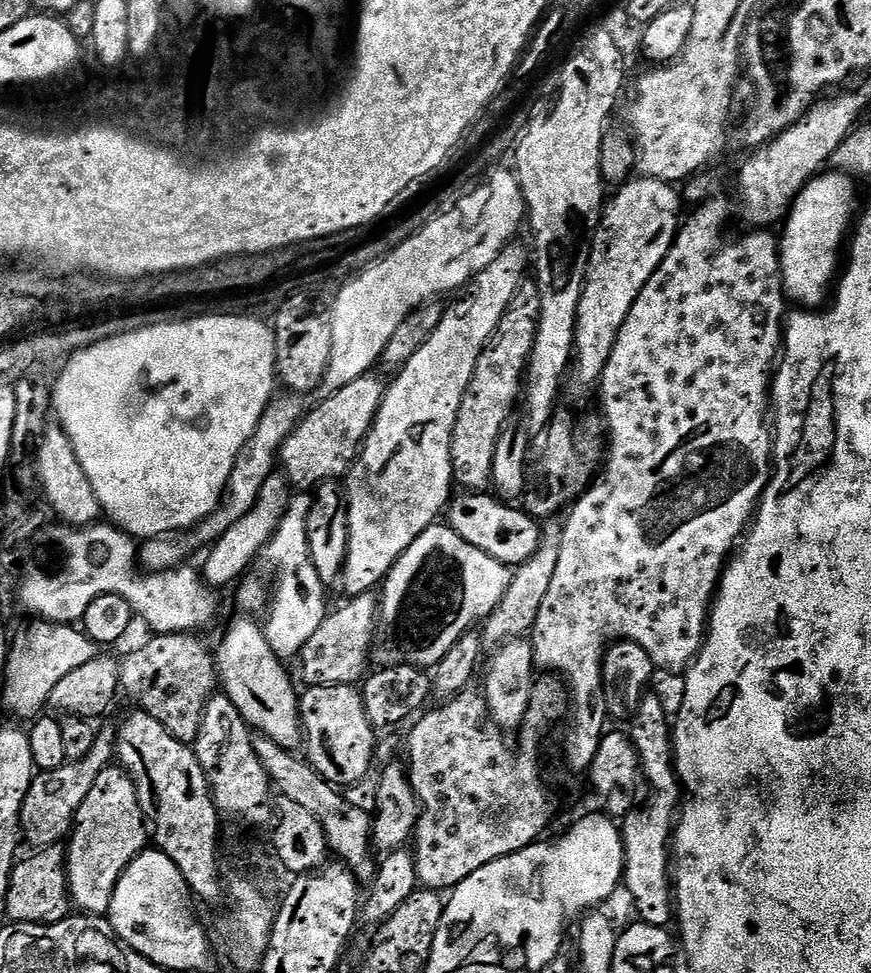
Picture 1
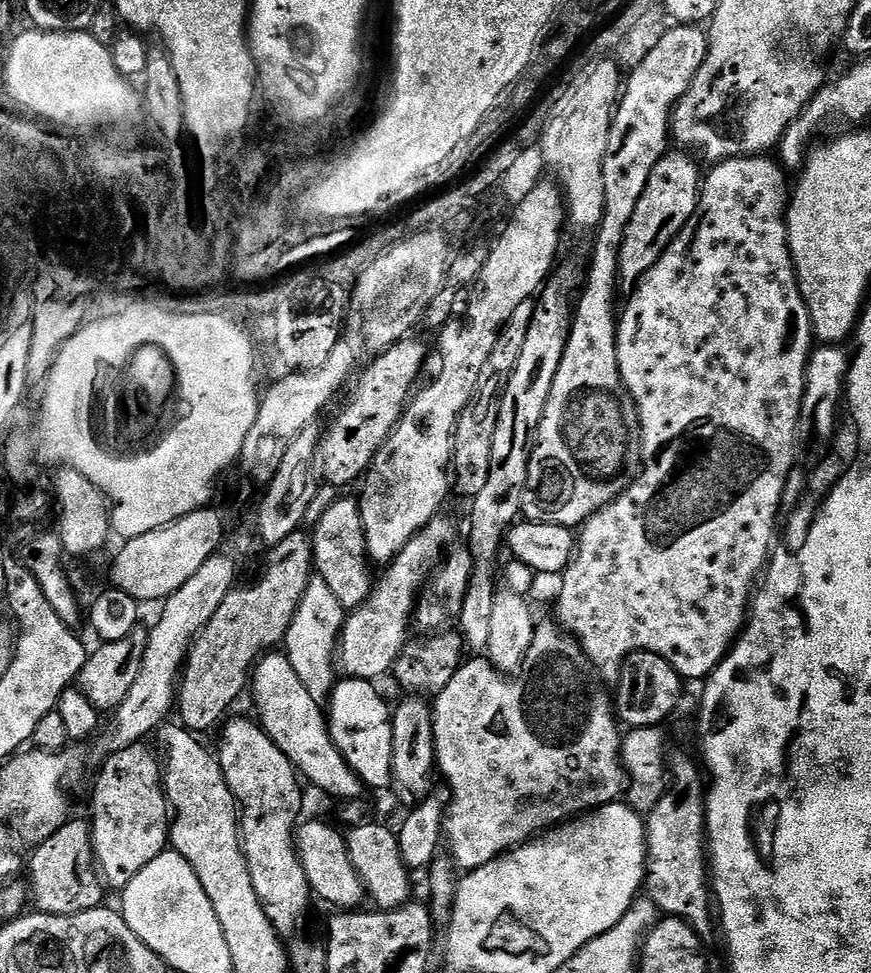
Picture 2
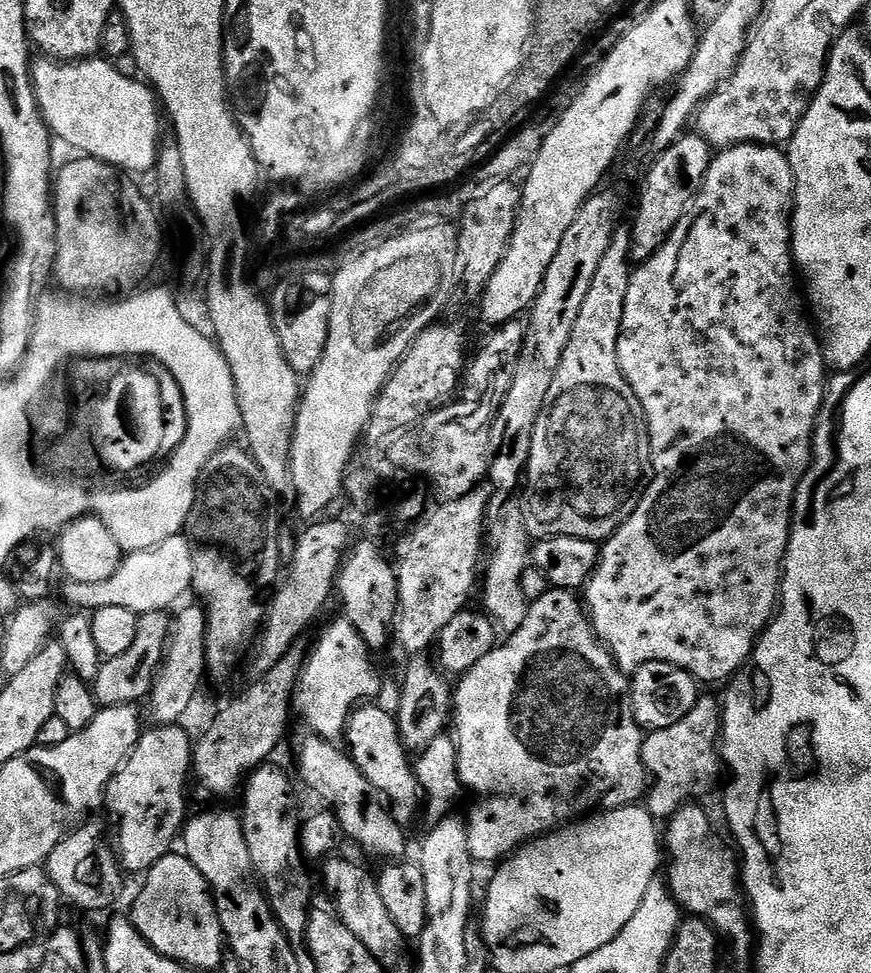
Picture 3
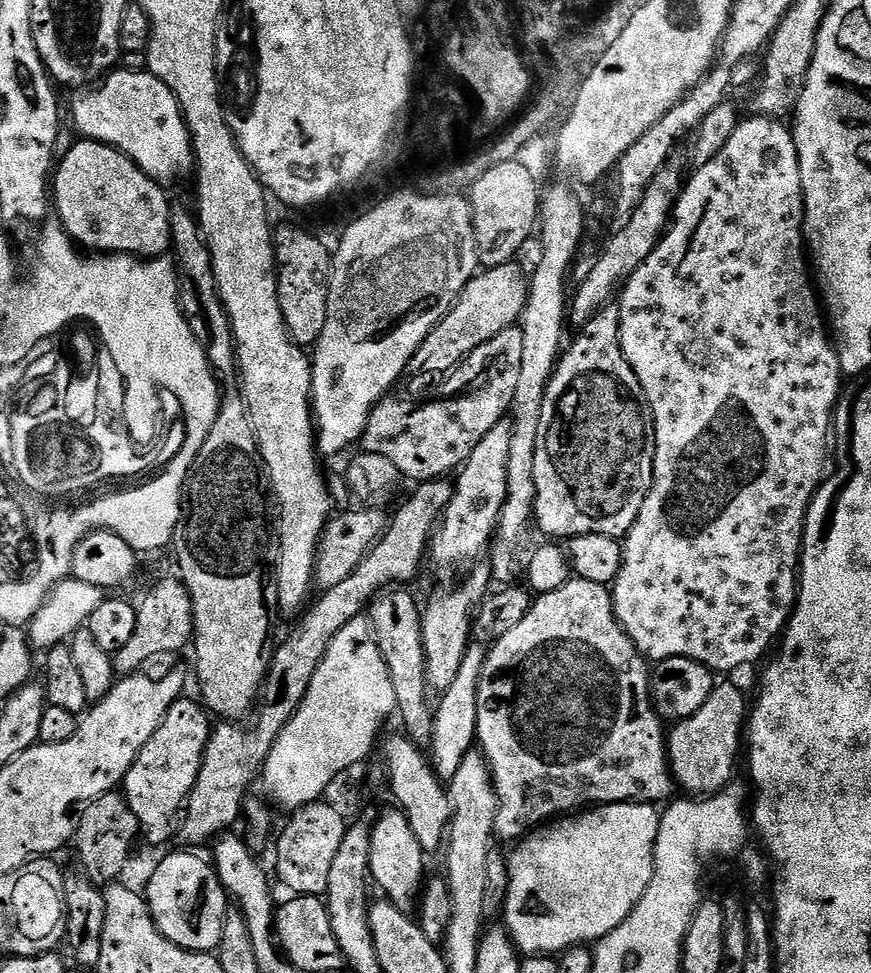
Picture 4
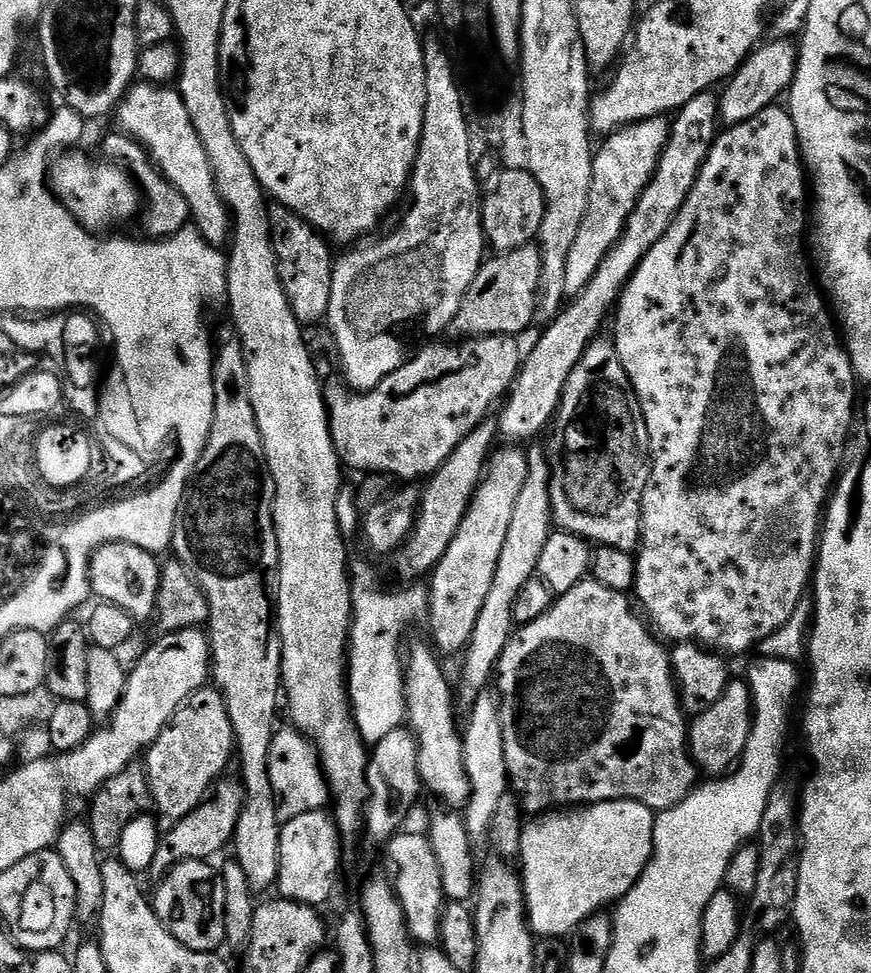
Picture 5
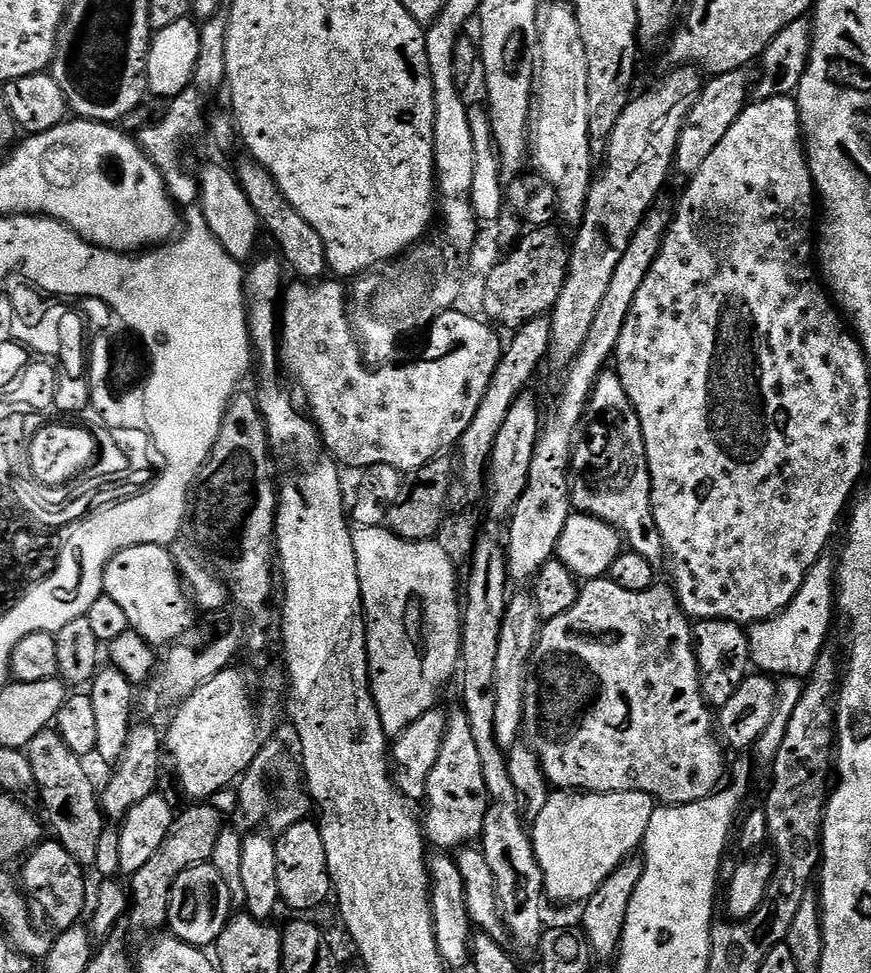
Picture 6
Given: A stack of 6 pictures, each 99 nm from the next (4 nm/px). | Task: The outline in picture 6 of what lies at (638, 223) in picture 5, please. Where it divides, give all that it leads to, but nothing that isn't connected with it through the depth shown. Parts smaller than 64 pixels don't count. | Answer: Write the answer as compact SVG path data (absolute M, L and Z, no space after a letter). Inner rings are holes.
M744 70L727 72L721 76L711 77L701 87L700 97L694 102L690 114L685 118L678 138L674 165L677 173L685 172L685 177L691 178L702 166L702 162L706 162L706 158L710 158L714 146L718 146L718 142L722 142L722 138L726 138L726 130L730 130L730 126L734 126L734 122L738 122L742 110L750 103L748 74Z

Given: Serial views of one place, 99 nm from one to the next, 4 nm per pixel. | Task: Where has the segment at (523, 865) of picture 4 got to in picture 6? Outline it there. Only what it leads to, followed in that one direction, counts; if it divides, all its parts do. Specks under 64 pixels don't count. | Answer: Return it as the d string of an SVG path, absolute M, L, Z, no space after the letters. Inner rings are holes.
M553 791L542 814L530 825L547 899L576 905L589 900L623 860L637 855L657 806L650 794L641 792Z

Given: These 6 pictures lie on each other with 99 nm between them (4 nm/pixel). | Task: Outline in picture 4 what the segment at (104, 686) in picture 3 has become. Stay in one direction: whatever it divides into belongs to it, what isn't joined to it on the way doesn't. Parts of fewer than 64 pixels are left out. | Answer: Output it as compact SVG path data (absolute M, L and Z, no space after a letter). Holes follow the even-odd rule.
M160 580L144 596L144 601L139 601L136 617L138 626L134 626L134 635L130 642L122 646L120 652L115 653L114 663L117 673L131 674L139 672L145 667L147 660L155 656L164 656L167 652L180 652L184 647L189 647L194 636L192 627L192 599L186 590L183 580Z

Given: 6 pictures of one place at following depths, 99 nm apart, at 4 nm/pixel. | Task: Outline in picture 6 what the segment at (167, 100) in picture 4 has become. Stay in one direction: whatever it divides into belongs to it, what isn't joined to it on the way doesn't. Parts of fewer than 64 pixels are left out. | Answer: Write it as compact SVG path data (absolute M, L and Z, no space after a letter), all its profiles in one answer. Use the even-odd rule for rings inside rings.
M208 164L198 172L198 183L198 203L206 218L206 226L210 226L210 234L214 234L218 242L222 242L222 250L226 250L230 258L241 262L251 261L257 255L256 243L259 242L260 236L262 237L262 225L258 214L254 214L254 206L250 206L250 198L242 194L242 186L235 175L229 169L227 172L220 164Z

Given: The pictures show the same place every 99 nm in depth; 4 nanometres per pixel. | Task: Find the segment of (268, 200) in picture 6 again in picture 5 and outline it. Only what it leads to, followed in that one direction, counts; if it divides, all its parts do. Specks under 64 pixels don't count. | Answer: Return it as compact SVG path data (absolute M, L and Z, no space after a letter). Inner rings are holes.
M269 203L268 217L282 290L286 290L286 298L294 310L294 318L302 326L316 324L319 320L321 323L328 314L330 290L334 282L334 255L328 249L329 241L285 204Z

